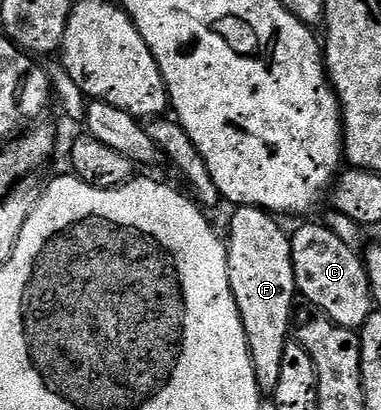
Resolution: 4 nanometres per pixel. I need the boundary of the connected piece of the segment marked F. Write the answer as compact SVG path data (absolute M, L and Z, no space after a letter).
M239 206L234 209L235 212L231 216L231 240L226 241L227 245L227 273L229 274L229 286L233 290L233 298L237 302L237 310L241 314L241 322L245 326L245 338L249 346L249 354L253 362L253 374L257 378L257 386L260 393L273 394L277 390L277 382L281 378L281 358L285 354L285 346L289 342L289 337L293 332L293 315L291 311L295 308L295 300L297 301L297 293L295 291L295 275L293 274L293 262L291 261L291 238L290 235L278 224L276 217L272 213L262 208L248 208Z

